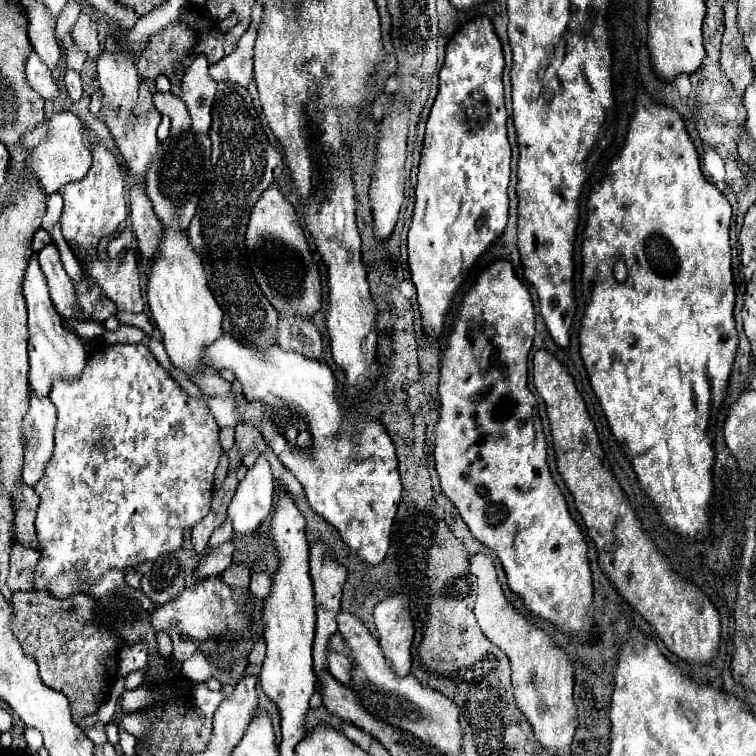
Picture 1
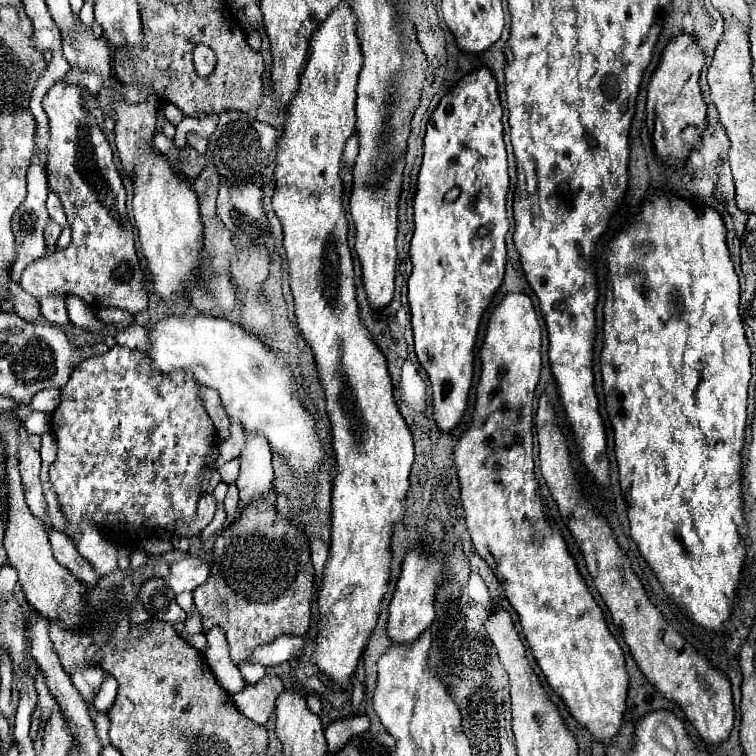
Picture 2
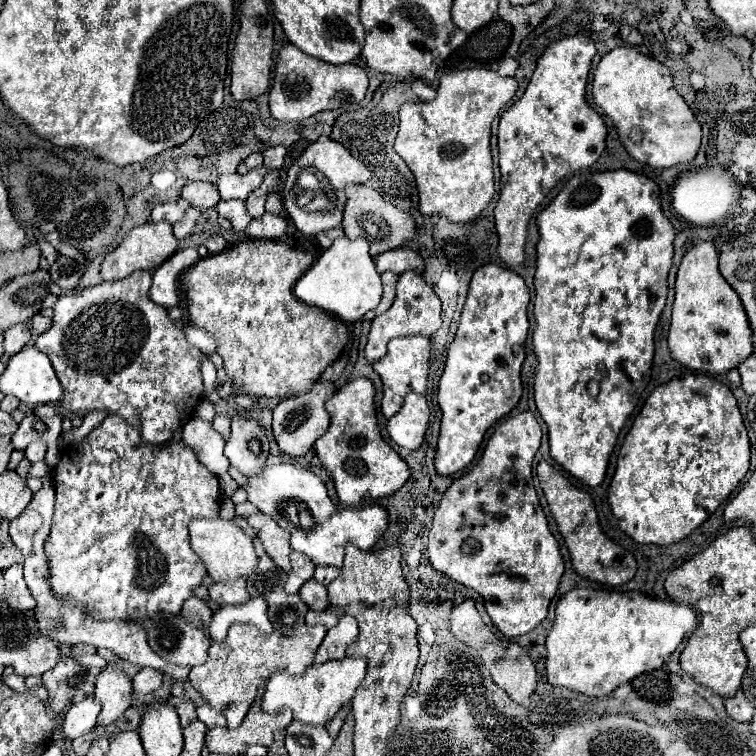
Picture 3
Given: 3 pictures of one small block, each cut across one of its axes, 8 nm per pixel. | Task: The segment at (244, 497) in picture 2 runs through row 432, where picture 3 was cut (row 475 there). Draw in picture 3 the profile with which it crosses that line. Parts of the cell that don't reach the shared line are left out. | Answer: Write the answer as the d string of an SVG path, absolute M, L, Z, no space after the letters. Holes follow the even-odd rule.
M232 424L232 436L226 442L224 454L228 456L230 464L238 468L244 476L254 476L256 472L260 472L260 468L264 468L264 462L268 458L266 430L262 426L256 428L256 424ZM250 440L258 440L262 444L260 454L254 454L248 450Z

